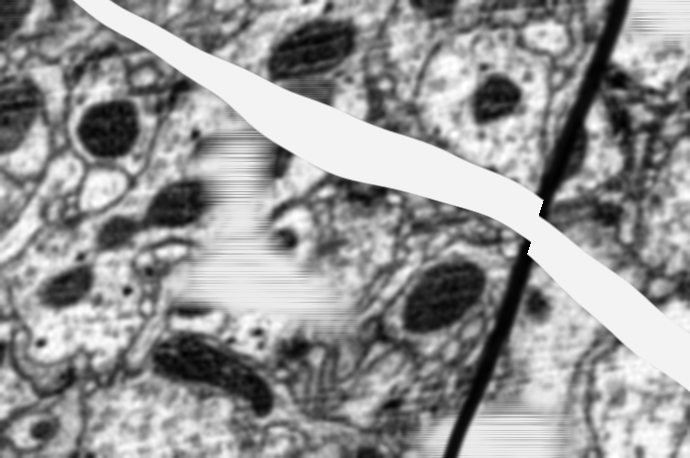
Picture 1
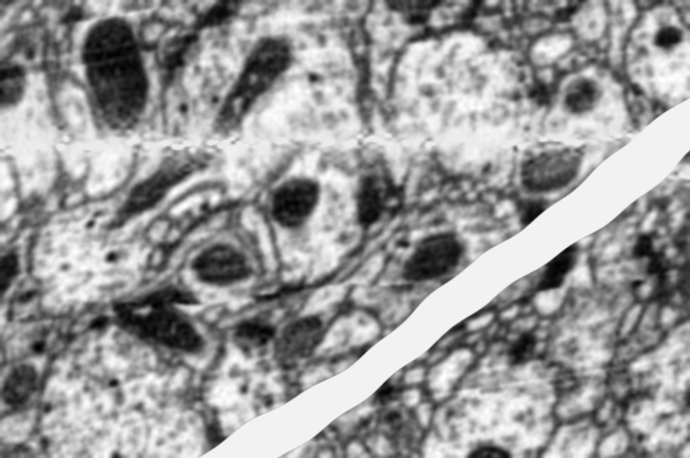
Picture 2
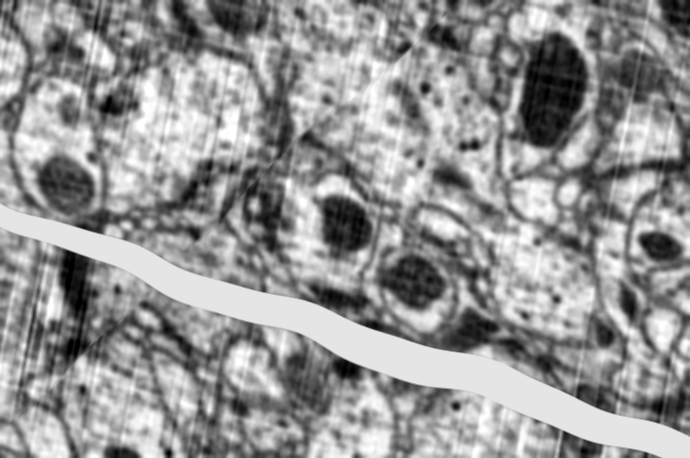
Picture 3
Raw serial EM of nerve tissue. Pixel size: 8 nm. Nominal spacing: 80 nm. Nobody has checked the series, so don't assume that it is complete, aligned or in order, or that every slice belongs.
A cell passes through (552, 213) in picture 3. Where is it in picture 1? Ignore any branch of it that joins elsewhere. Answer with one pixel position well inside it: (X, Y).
(101, 186)

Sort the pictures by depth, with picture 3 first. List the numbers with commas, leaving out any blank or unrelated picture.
3, 2, 1

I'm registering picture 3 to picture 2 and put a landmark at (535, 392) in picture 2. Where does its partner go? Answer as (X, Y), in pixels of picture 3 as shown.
(88, 389)

